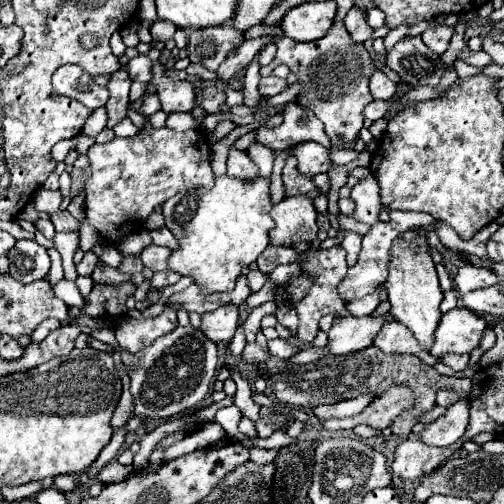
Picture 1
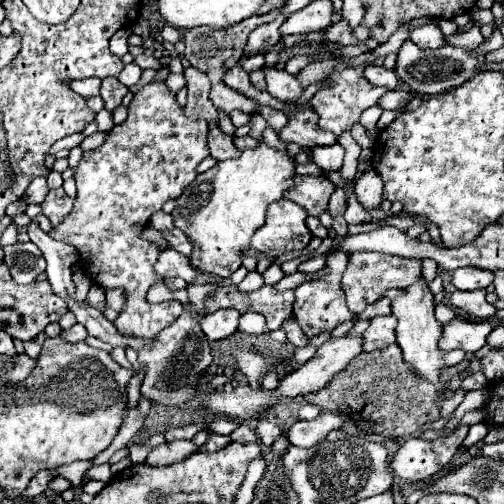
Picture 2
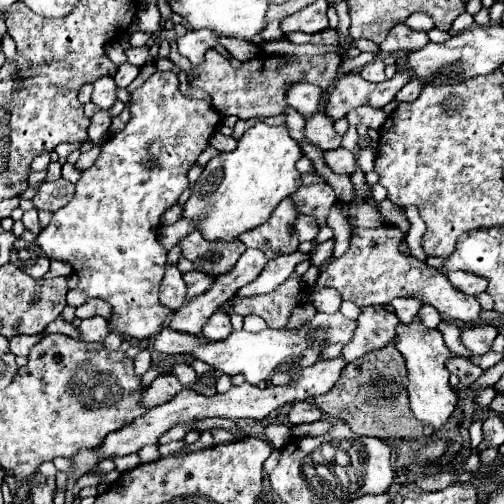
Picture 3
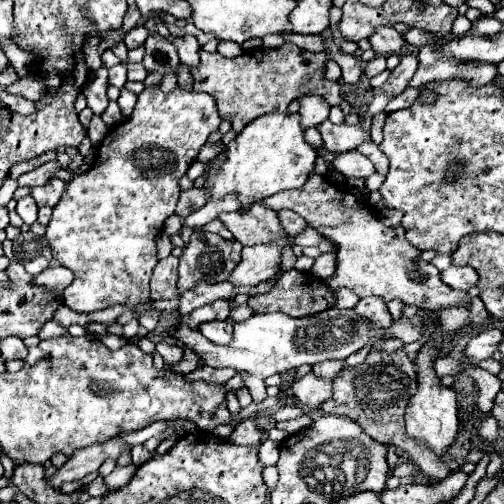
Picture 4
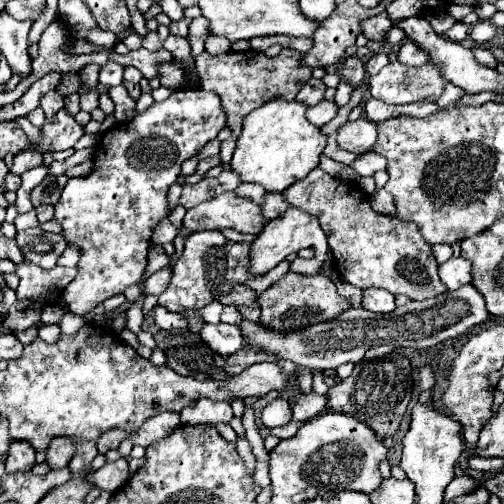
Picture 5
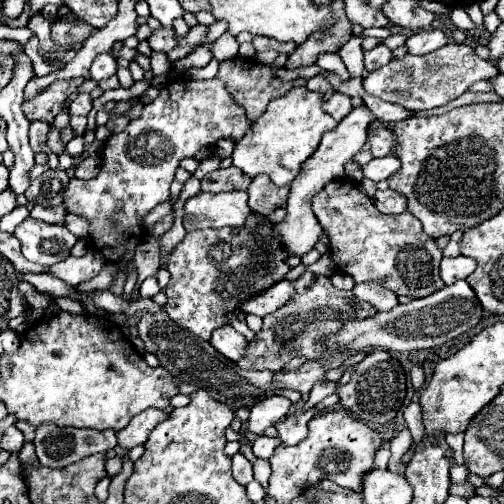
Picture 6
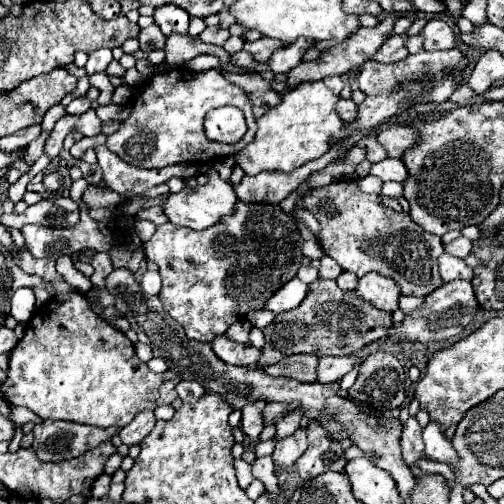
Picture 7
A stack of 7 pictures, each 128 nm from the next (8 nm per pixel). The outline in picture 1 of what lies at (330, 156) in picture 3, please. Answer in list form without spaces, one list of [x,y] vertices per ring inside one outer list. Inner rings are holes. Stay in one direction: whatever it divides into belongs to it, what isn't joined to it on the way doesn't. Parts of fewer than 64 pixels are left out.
[[[316,142],[298,144],[292,154],[298,160],[298,170],[310,178],[320,172],[330,172],[330,168],[334,166],[334,162],[330,160],[330,148],[324,148]]]

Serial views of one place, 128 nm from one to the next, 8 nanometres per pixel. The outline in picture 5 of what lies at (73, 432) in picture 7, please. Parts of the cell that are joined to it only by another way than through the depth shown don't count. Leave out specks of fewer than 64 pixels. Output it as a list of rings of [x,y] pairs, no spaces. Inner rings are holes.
[[[108,430],[104,434],[100,434],[100,438],[96,440],[96,448],[100,454],[106,454],[112,448],[118,448],[120,440],[126,436],[124,430]],[[54,436],[46,448],[46,462],[52,470],[66,468],[76,452],[78,442],[68,436]]]

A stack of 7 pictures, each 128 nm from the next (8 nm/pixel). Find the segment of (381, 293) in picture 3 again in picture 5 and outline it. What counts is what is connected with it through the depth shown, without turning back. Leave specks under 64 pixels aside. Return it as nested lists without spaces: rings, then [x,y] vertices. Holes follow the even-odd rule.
[[[314,168],[304,180],[284,190],[288,204],[316,216],[328,238],[336,270],[344,280],[358,288],[384,288],[392,294],[404,294],[410,300],[438,296],[446,286],[438,278],[438,262],[414,222],[402,222],[398,216],[382,216],[372,210],[370,200],[355,185],[340,182]],[[242,184],[242,186],[236,188],[234,192],[240,194],[240,196],[244,196],[244,198],[254,200],[256,204],[260,204],[260,202],[264,200],[264,188],[262,188],[260,184]]]

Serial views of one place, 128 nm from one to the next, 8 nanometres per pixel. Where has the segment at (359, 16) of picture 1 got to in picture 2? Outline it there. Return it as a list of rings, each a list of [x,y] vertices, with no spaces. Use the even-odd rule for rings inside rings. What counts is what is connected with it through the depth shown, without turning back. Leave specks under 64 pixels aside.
[[[346,20],[336,22],[334,26],[328,26],[324,30],[324,42],[336,44],[336,46],[350,46],[350,44],[358,44],[358,40],[352,36],[352,28],[348,26]]]

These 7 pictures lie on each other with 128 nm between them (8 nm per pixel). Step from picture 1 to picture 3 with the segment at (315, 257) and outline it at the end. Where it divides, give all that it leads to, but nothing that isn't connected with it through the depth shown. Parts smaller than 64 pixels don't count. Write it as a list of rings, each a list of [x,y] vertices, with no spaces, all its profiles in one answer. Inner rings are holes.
[[[312,286],[312,300],[310,300],[316,310],[320,312],[338,312],[340,308],[340,294],[332,288],[318,288],[318,286]]]

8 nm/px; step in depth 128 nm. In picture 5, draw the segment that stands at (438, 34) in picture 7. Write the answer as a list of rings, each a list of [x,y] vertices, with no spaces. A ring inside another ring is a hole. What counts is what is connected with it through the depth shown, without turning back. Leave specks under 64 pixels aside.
[[[406,40],[400,50],[398,50],[398,60],[402,64],[408,64],[408,66],[420,66],[424,64],[424,60],[428,60],[428,52],[424,52],[416,42],[412,40]]]

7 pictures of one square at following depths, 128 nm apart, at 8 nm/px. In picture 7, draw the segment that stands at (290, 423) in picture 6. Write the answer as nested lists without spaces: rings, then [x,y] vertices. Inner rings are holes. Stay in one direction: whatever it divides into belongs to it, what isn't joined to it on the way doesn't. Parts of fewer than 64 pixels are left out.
[[[298,428],[292,436],[276,442],[276,450],[272,454],[274,460],[274,470],[284,470],[290,468],[306,450],[306,430]]]

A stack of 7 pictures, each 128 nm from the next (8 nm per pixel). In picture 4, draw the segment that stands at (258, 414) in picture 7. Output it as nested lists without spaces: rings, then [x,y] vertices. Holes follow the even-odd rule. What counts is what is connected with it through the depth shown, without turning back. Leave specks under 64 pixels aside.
[[[286,404],[286,406],[282,406],[282,408],[278,408],[276,412],[274,412],[274,422],[280,422],[280,420],[292,420],[292,418],[298,418],[298,416],[302,416],[304,414],[304,410],[302,408],[298,408],[298,406],[292,406],[292,404]]]

